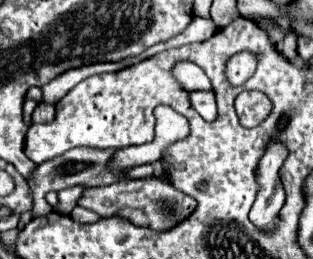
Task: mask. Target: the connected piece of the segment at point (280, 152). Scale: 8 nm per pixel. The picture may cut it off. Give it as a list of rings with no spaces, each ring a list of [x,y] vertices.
[[[272,138],[268,142],[268,148],[264,152],[264,158],[260,158],[260,164],[256,166],[256,182],[258,182],[258,194],[250,210],[250,220],[260,230],[272,230],[278,212],[284,204],[284,190],[278,176],[278,170],[282,168],[286,160],[288,148],[280,144],[280,140]]]

